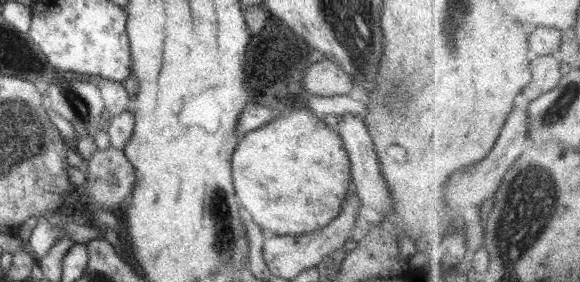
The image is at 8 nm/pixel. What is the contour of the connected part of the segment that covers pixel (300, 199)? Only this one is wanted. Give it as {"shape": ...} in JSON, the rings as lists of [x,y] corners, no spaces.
{"shape":[[[293,109],[293,111],[285,111],[277,116],[277,119],[272,119],[271,123],[267,123],[265,127],[253,131],[253,133],[246,133],[239,141],[239,145],[232,152],[233,159],[231,159],[231,169],[233,169],[233,185],[235,185],[235,193],[241,201],[241,205],[253,215],[255,223],[261,225],[263,229],[267,229],[265,233],[273,233],[277,235],[303,235],[305,233],[319,230],[320,227],[325,227],[331,223],[331,220],[340,215],[343,202],[346,200],[348,193],[350,193],[350,182],[352,175],[350,172],[350,159],[347,153],[345,144],[338,133],[333,132],[330,127],[323,122],[322,118],[317,117],[311,110],[308,109]]]}

